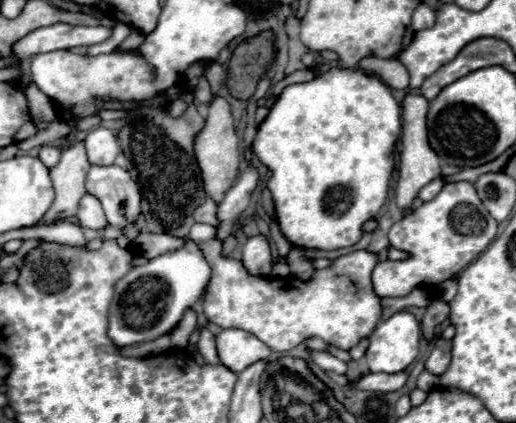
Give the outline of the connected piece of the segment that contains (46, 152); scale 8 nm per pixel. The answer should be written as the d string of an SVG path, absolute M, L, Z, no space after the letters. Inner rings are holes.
M41 146L41 154L39 154L39 160L47 166L47 168L53 168L57 166L59 162L59 156L61 156L61 150L55 148L55 146Z

